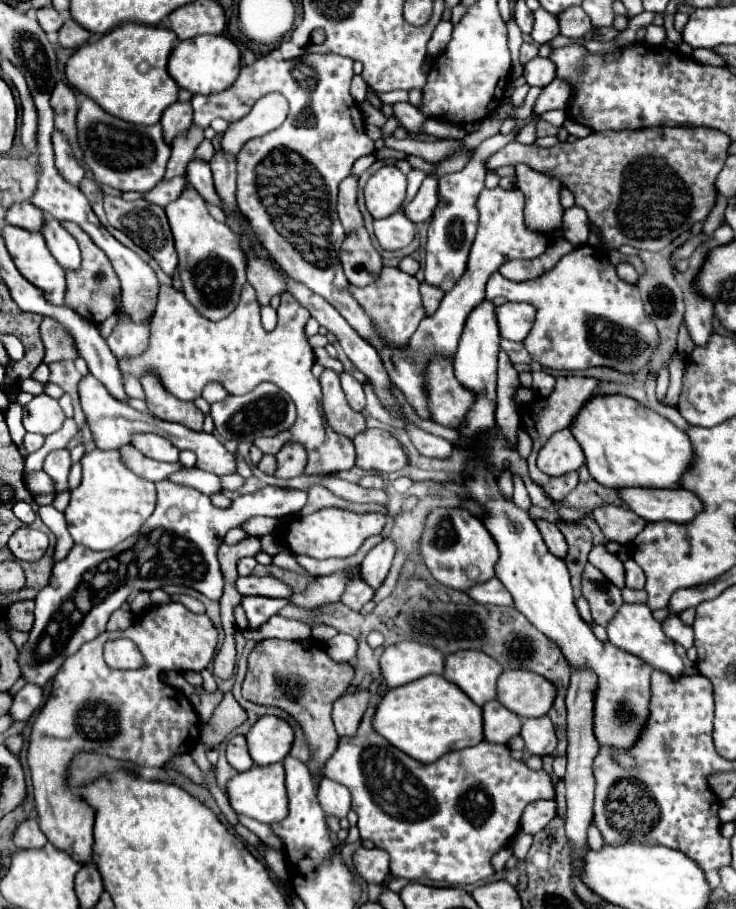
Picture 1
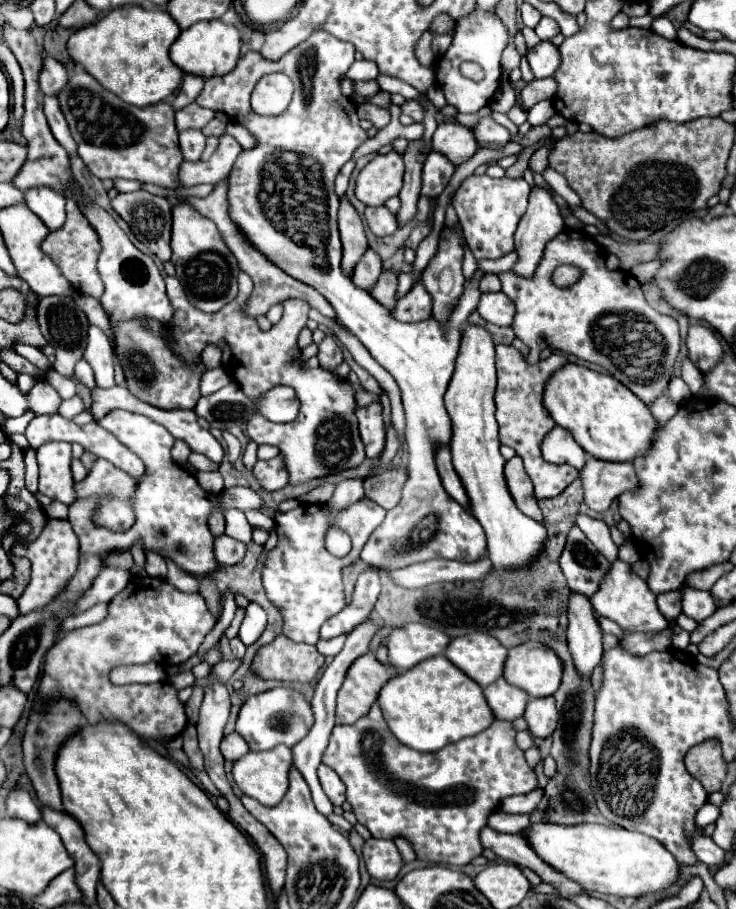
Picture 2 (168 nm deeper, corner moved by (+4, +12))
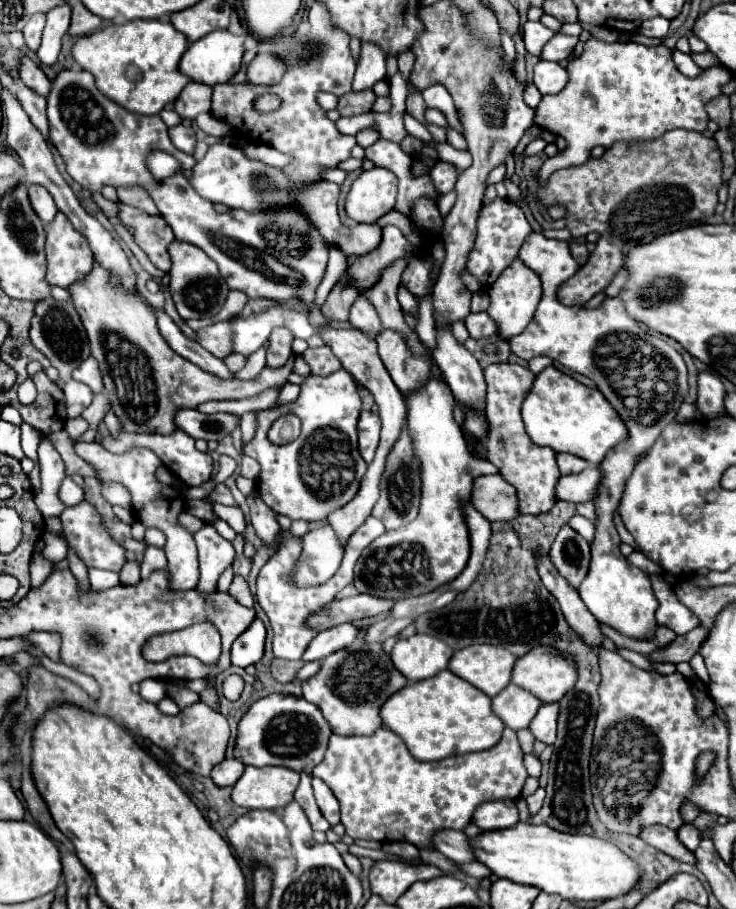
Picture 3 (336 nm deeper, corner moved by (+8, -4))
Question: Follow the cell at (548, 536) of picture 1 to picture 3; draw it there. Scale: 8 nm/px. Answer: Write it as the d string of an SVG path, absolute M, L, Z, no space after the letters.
M500 474L478 476L472 488L472 506L486 520L510 520L518 516L516 490Z

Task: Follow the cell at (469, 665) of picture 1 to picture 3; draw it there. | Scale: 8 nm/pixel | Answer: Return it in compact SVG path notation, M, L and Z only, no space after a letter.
M484 644L456 650L448 664L448 670L492 698L510 684L514 664L516 656L512 652Z

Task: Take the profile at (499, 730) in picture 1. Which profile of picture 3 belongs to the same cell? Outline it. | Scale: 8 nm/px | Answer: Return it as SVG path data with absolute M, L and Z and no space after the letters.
M508 684L498 696L492 698L492 710L512 730L528 728L540 706L542 702L532 696L532 692L516 684Z

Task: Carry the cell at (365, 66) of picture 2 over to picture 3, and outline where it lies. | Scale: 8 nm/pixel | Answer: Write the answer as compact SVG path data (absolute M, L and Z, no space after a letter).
M360 42L360 58L354 76L354 90L372 88L378 80L386 78L386 56L376 44Z

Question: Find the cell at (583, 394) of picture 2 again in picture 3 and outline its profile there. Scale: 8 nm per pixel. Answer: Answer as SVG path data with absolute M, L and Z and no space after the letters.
M548 366L536 374L536 380L522 402L522 420L530 440L536 446L576 454L594 466L604 460L610 448L628 436L624 422L616 418L616 410L608 404L608 400L604 400L598 388L588 388L554 366Z

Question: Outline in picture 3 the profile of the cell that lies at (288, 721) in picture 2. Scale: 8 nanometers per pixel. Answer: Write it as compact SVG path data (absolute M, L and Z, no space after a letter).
M274 692L258 698L244 714L238 726L234 758L246 766L284 766L310 774L312 768L322 762L330 736L330 724L316 704L302 696Z

